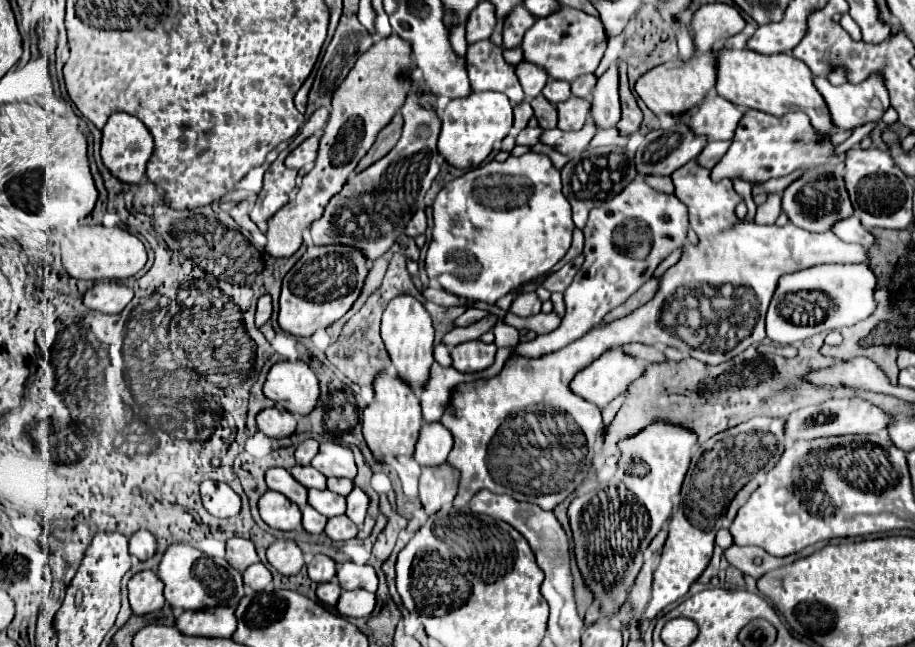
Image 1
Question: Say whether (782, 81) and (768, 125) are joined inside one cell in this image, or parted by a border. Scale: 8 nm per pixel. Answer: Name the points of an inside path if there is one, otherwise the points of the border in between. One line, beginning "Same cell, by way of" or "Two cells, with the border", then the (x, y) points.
Two cells, with the border (748, 109), (759, 110), (760, 112), (777, 117), (785, 116), (790, 112), (800, 111), (808, 116), (814, 132), (831, 135)

